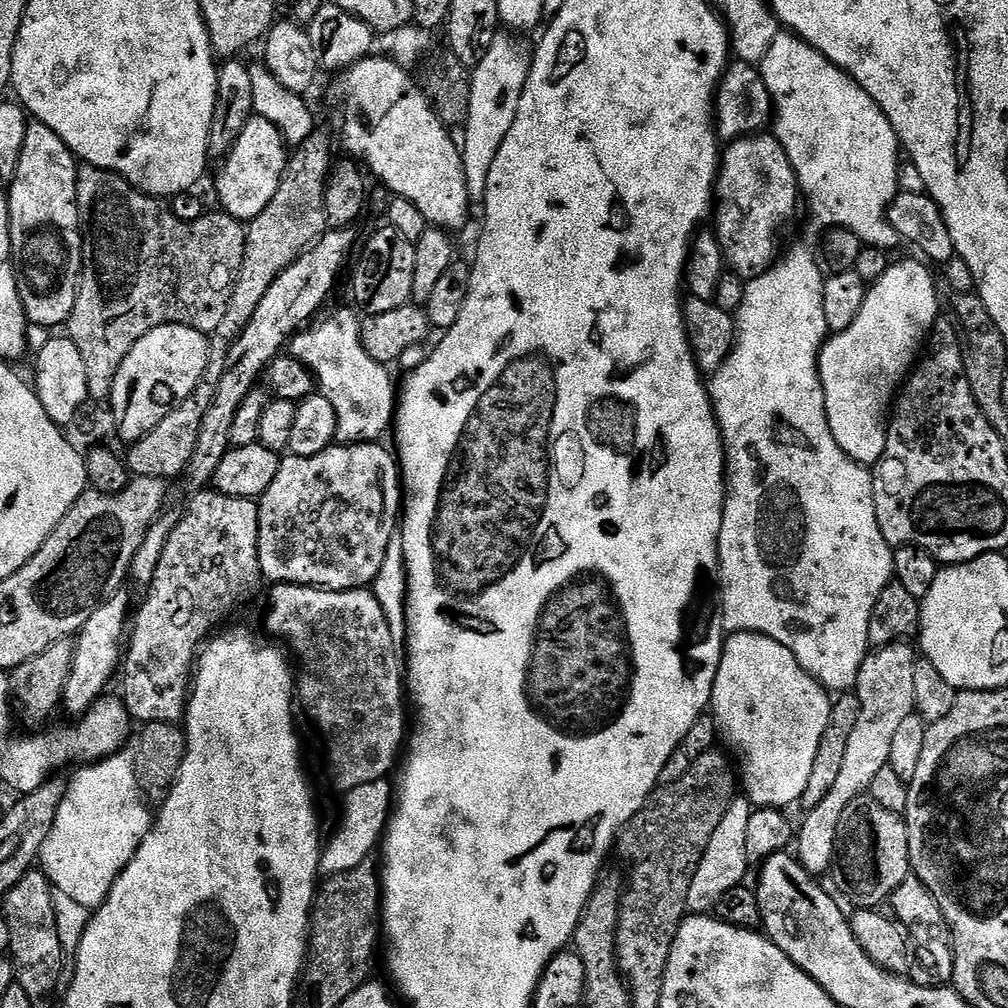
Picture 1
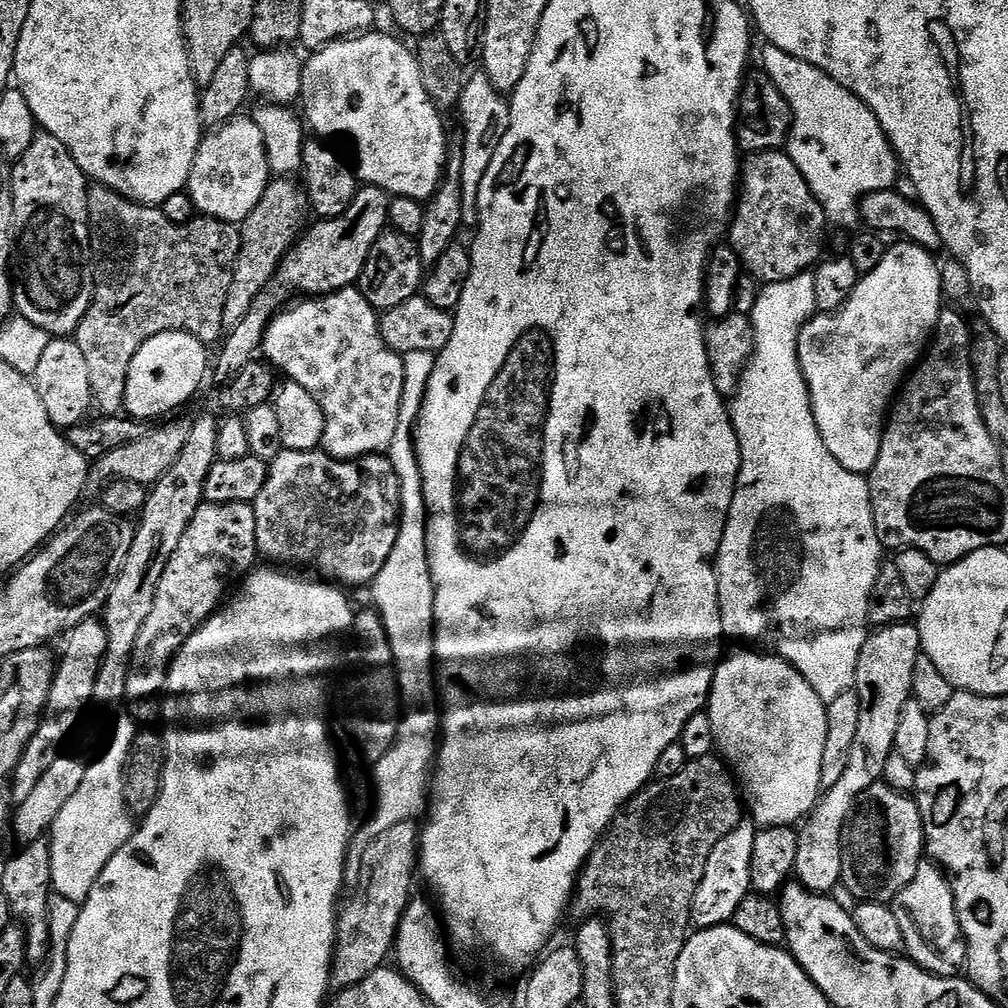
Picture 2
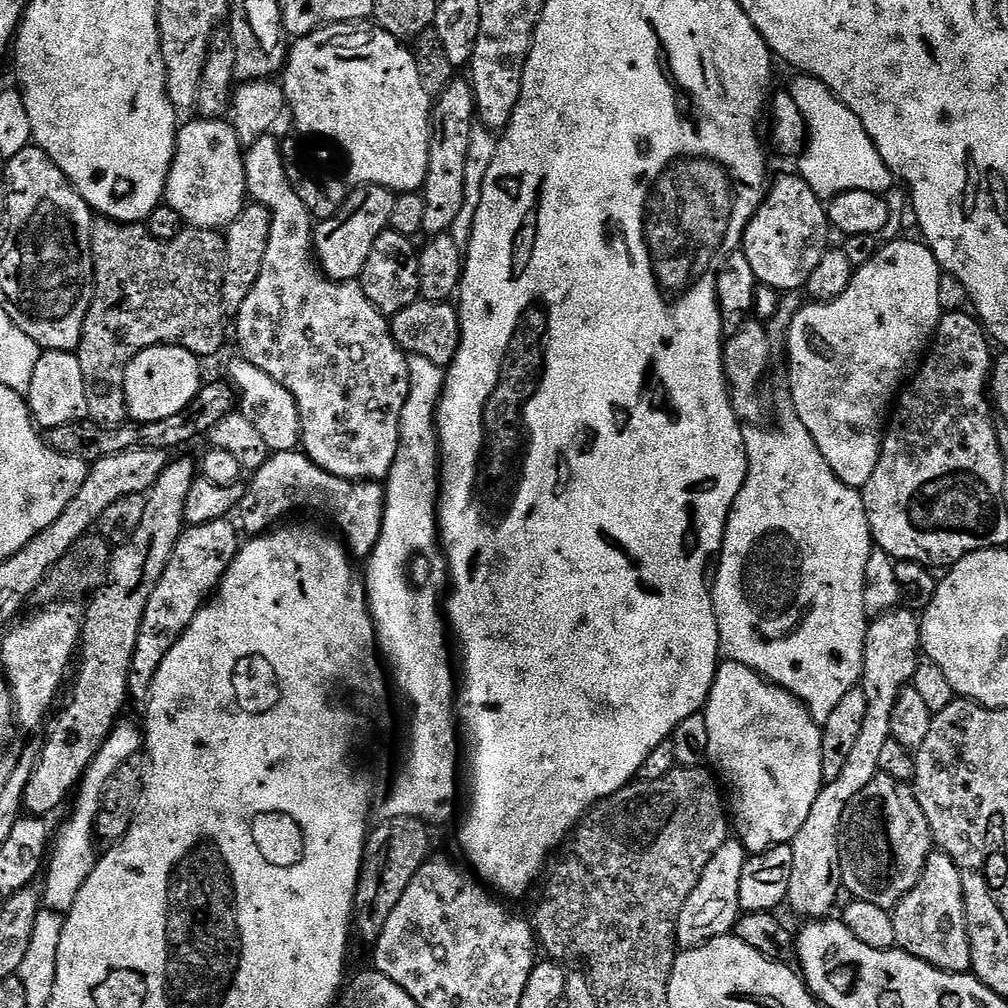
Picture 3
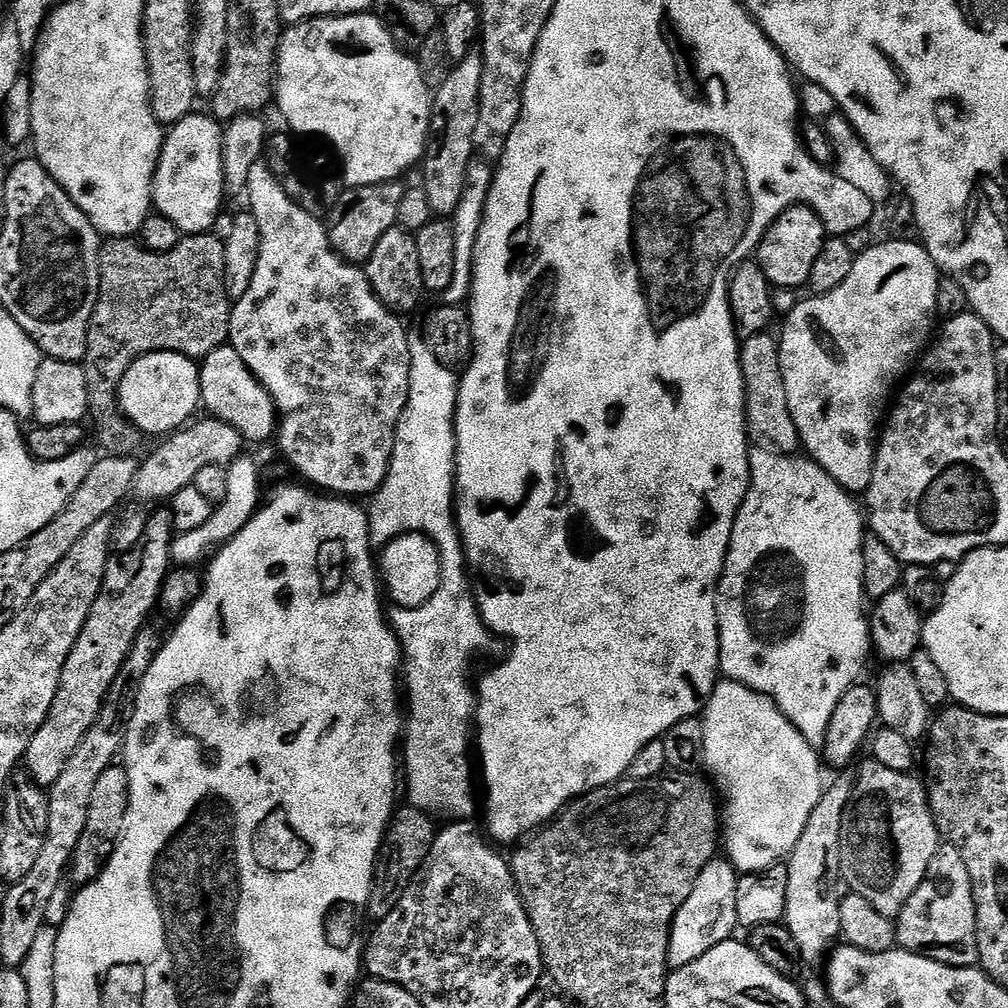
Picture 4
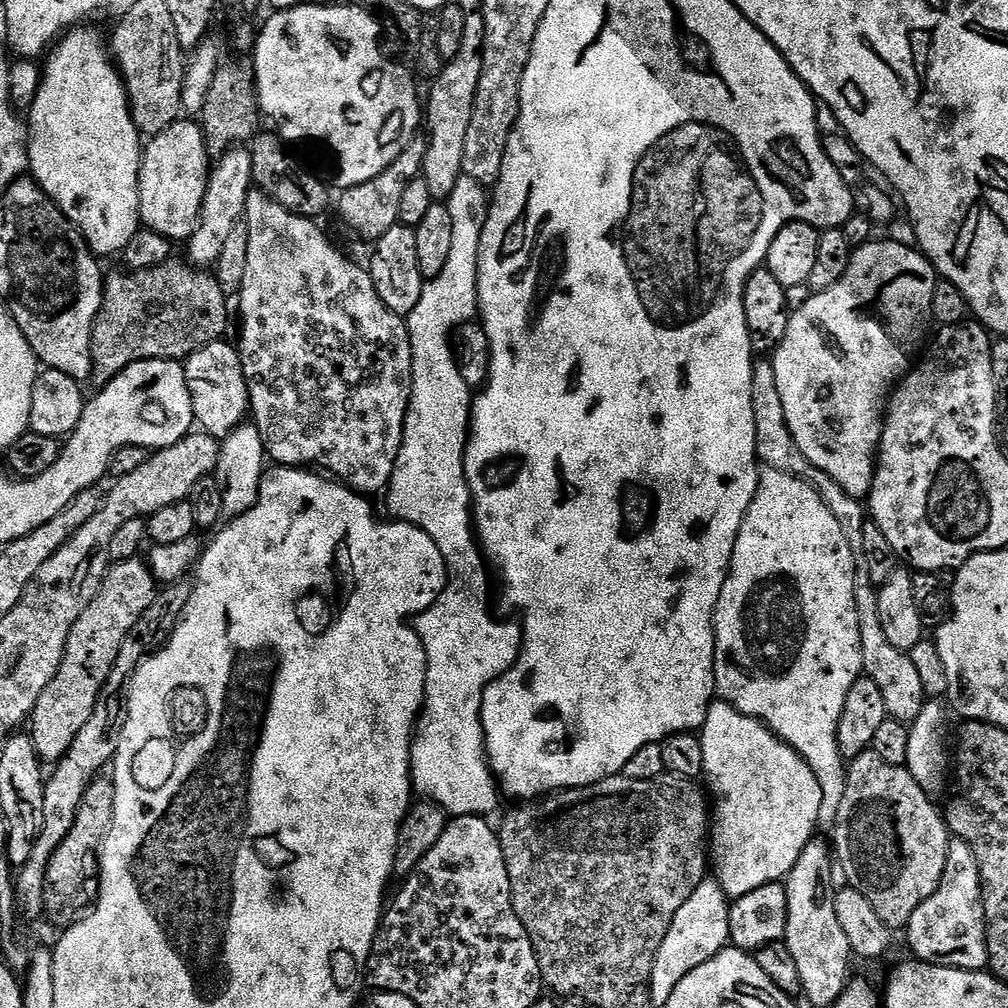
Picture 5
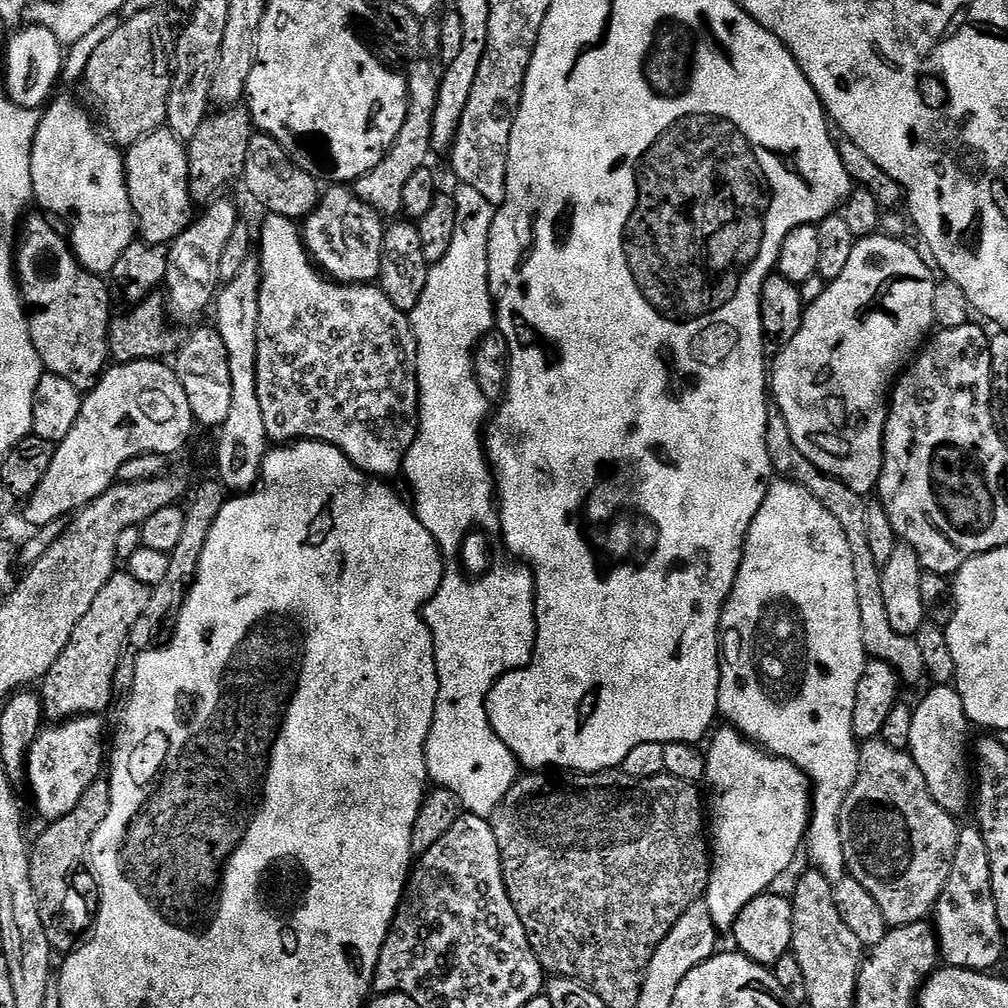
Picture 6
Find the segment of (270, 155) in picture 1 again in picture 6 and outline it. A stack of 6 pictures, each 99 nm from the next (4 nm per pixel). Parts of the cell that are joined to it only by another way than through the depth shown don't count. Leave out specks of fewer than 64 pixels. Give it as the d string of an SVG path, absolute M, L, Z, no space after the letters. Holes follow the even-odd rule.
M157 130L130 145L124 156L124 184L132 203L134 224L143 243L168 246L188 227L188 211L194 208L194 201L188 193L188 153L185 145L172 132Z

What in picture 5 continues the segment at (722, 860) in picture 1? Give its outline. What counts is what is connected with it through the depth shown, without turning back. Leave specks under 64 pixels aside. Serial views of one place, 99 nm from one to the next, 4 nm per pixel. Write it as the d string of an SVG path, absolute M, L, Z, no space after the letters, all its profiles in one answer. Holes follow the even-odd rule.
M705 878L694 890L694 894L690 894L690 898L682 902L682 910L674 914L674 922L670 922L670 930L658 950L652 967L653 1001L666 1002L674 986L678 986L678 982L682 982L682 978L686 978L690 970L702 966L707 960L729 947L729 907L730 897L725 894L722 886L714 878Z

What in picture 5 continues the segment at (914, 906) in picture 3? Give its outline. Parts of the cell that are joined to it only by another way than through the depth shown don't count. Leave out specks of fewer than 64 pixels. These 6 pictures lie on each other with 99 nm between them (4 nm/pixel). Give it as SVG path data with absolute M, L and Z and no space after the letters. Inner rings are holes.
M949 839L946 854L946 868L938 888L914 914L910 914L906 925L908 944L917 961L925 964L937 964L943 968L961 968L967 972L982 972L988 968L988 935L984 921L984 887L980 884L980 867L974 858L974 850L964 840Z

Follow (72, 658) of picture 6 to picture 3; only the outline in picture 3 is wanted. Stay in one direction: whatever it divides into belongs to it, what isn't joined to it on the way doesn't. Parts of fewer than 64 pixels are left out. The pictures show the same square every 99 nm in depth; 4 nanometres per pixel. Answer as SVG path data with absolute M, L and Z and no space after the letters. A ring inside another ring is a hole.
M173 459L165 466L163 474L156 479L154 486L146 493L148 498L146 514L142 517L138 530L134 530L132 537L113 551L104 587L87 601L82 625L82 643L78 648L80 669L76 672L76 681L72 684L72 693L69 694L64 709L56 716L56 725L53 726L48 741L40 748L40 757L36 759L34 774L30 774L30 782L26 784L24 791L24 812L29 816L48 818L51 817L51 812L58 811L67 800L69 803L70 797L79 789L90 762L94 762L98 750L102 750L106 738L121 719L120 711L123 710L124 703L129 703L128 676L132 672L134 646L138 642L142 614L150 602L150 594L154 594L154 586L158 586L170 562L170 554L181 532L186 527L184 503L190 494L192 481L197 479L197 476L197 461L195 464L192 460Z

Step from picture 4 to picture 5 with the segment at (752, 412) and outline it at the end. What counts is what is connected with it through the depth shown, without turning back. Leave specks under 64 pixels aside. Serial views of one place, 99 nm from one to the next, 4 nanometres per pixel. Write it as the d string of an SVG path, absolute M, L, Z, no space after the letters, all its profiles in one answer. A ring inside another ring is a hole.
M759 359L753 363L751 378L751 401L753 402L755 434L756 434L756 452L757 457L769 468L779 470L790 476L797 476L807 481L816 489L816 492L823 501L830 506L831 513L837 519L842 528L846 540L851 546L851 553L855 556L856 568L870 570L867 565L867 559L864 556L863 535L865 526L868 523L868 516L863 503L852 495L846 494L835 482L830 474L819 470L804 454L799 450L798 444L794 442L793 435L790 434L789 424L786 422L785 411L782 405L782 398L779 397L777 378L774 376L771 361Z

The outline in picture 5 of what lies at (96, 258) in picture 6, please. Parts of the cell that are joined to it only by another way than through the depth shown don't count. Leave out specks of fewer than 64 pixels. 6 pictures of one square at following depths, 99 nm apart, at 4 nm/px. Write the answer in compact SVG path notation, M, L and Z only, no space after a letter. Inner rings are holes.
M77 26L64 33L62 39L51 49L47 57L48 65L45 63L42 68L42 79L36 97L27 109L26 123L28 126L28 167L31 179L36 185L54 201L62 210L64 217L73 224L74 227L84 235L88 241L89 248L97 257L112 256L123 253L126 242L134 238L134 234L141 228L140 222L140 199L138 198L138 186L140 185L140 158L142 155L142 133L137 128L132 117L132 106L128 99L128 90L124 86L124 77L120 74L120 69L114 63L109 45L100 37L100 32L96 28L89 26Z

